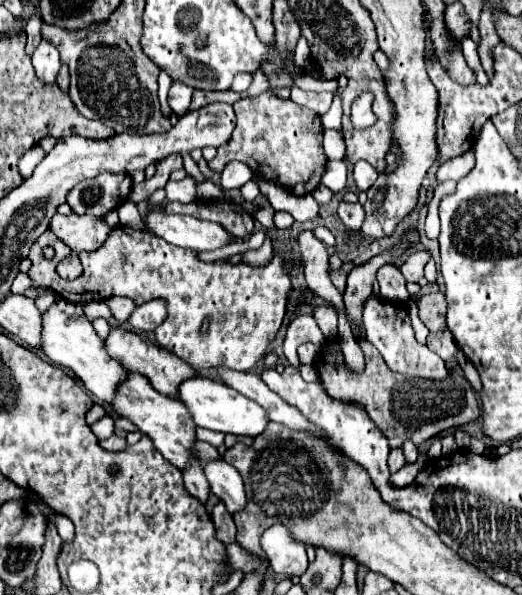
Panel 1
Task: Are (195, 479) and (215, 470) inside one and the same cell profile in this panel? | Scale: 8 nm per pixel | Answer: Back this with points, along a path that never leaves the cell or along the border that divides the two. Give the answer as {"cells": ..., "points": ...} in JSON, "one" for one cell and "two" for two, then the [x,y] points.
{"cells":"two","points":[[203,466],[204,473],[206,474],[206,477],[208,478],[210,484],[211,492]]}

